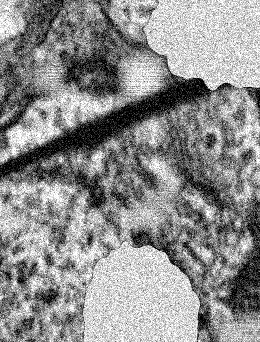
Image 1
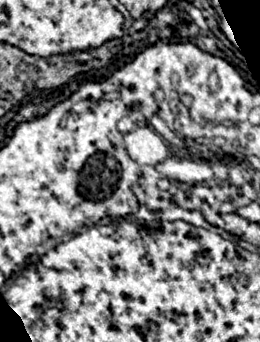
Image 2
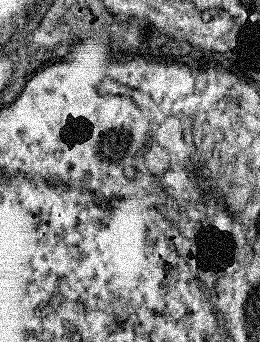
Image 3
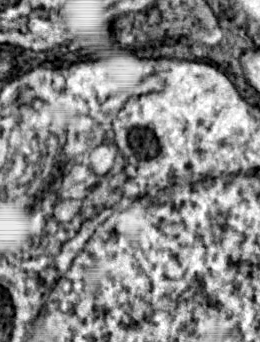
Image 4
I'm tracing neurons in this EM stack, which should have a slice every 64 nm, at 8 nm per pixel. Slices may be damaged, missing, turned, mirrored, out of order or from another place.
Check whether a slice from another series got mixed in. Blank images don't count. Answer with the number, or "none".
none

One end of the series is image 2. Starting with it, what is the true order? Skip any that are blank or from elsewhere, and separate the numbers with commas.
2, 1, 3, 4

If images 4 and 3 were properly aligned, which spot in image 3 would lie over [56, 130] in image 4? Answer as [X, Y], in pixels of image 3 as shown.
[203, 130]

